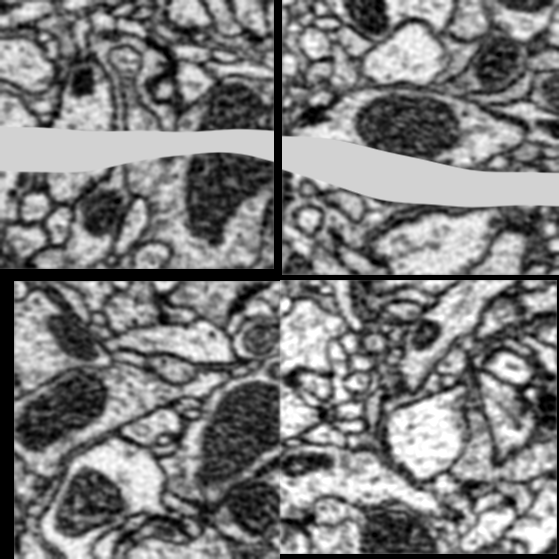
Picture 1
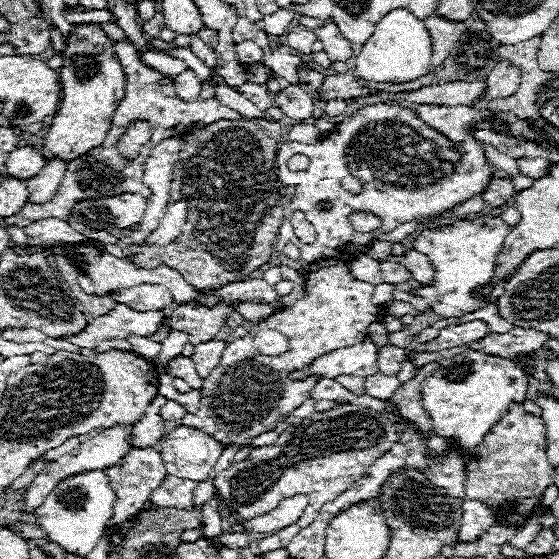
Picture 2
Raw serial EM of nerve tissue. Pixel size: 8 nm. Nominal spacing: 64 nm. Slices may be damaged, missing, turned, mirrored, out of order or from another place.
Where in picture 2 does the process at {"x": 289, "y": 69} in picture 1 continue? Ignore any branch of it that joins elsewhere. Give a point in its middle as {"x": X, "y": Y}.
{"x": 298, "y": 102}

